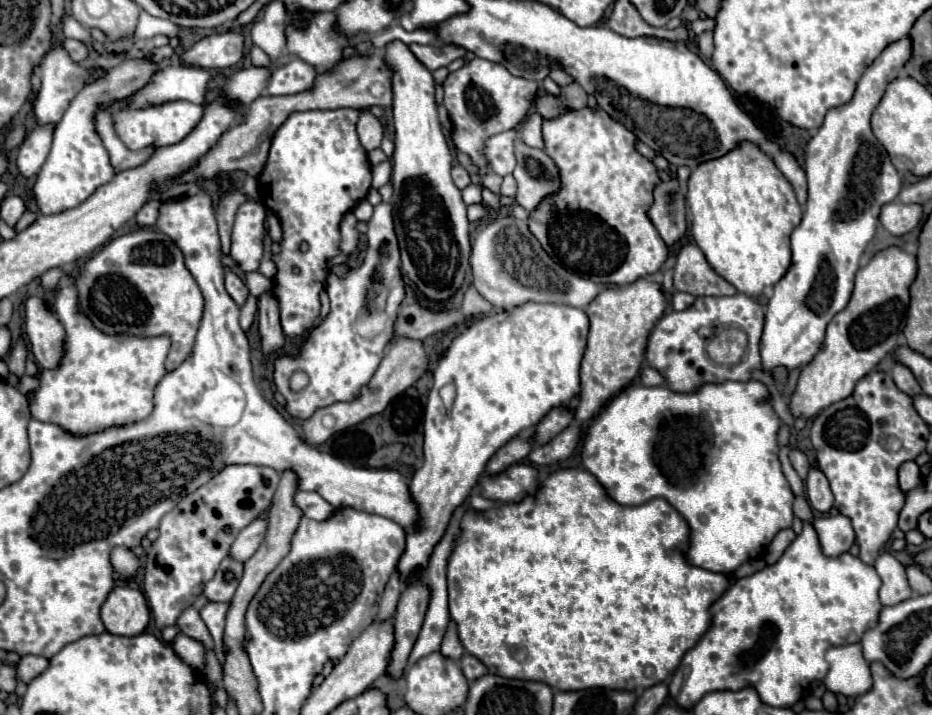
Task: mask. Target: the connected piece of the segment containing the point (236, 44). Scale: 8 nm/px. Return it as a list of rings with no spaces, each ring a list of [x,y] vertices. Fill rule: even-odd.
[[[242,29],[220,31],[184,51],[184,61],[204,69],[226,69],[242,59]]]

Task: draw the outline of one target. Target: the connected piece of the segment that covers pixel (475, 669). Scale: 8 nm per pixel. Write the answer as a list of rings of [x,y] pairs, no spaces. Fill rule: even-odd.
[[[468,653],[462,655],[462,659],[460,659],[460,669],[462,669],[464,677],[466,677],[470,683],[488,673],[486,667],[484,667],[476,657],[472,657],[472,655],[468,655]]]

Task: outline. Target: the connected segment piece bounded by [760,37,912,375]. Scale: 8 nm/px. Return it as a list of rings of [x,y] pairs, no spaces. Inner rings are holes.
[[[904,37],[890,43],[874,63],[864,71],[858,81],[856,93],[850,103],[842,107],[834,107],[826,113],[826,119],[818,133],[806,145],[806,163],[804,171],[808,177],[808,203],[800,225],[792,231],[792,263],[786,275],[774,285],[774,295],[770,297],[770,309],[766,305],[766,321],[760,339],[760,357],[762,357],[762,371],[772,375],[774,369],[784,367],[786,371],[794,371],[798,367],[808,365],[814,355],[818,353],[826,325],[830,319],[846,307],[850,299],[850,291],[854,287],[854,275],[858,271],[858,261],[868,245],[868,241],[876,233],[880,211],[886,203],[894,201],[900,193],[902,179],[894,169],[886,149],[878,143],[870,129],[870,115],[874,107],[880,103],[886,87],[890,81],[898,77],[902,67],[912,57],[912,39]]]

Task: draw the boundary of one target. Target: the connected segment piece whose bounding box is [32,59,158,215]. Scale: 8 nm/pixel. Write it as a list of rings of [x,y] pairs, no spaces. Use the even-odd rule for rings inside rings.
[[[142,59],[124,61],[122,65],[112,67],[104,79],[100,79],[98,83],[92,83],[92,85],[86,85],[74,97],[74,101],[66,109],[64,117],[60,119],[60,123],[54,127],[50,155],[48,155],[46,163],[42,165],[42,171],[38,173],[36,185],[32,189],[36,203],[44,215],[60,213],[64,209],[80,205],[86,197],[90,197],[96,191],[96,187],[106,185],[114,177],[114,169],[110,167],[108,153],[102,147],[102,141],[98,139],[96,129],[94,129],[94,111],[98,105],[104,105],[104,103],[120,99],[120,97],[128,97],[130,93],[134,93],[136,89],[146,85],[150,81],[150,75],[156,69],[158,69],[158,65],[154,65],[150,61],[142,61]]]

